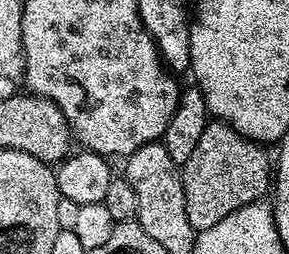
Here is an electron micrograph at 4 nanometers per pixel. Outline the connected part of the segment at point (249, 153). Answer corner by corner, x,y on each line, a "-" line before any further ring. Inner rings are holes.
207,122
192,157
181,164
184,209
195,232
224,221
236,209
259,202
272,187
272,155
261,143
245,139
227,123

